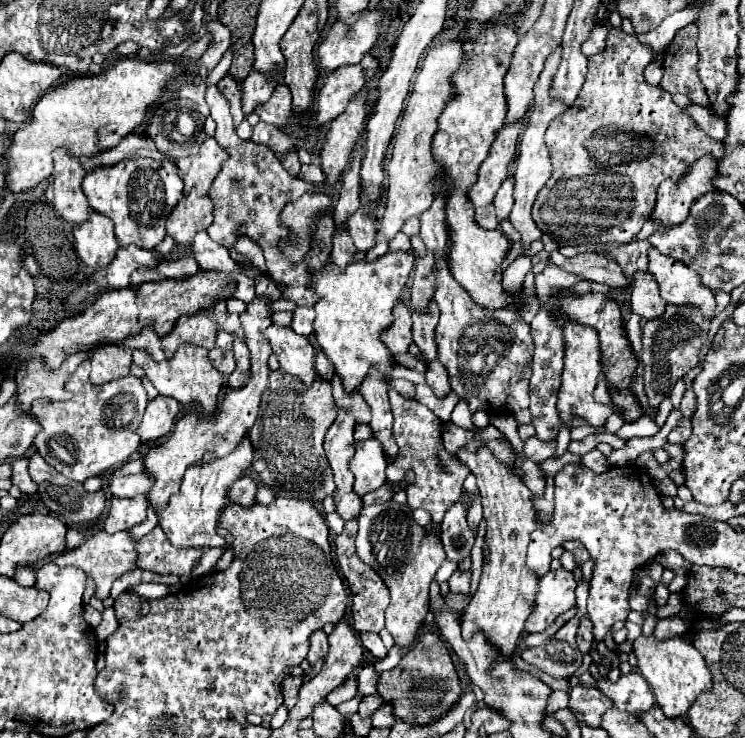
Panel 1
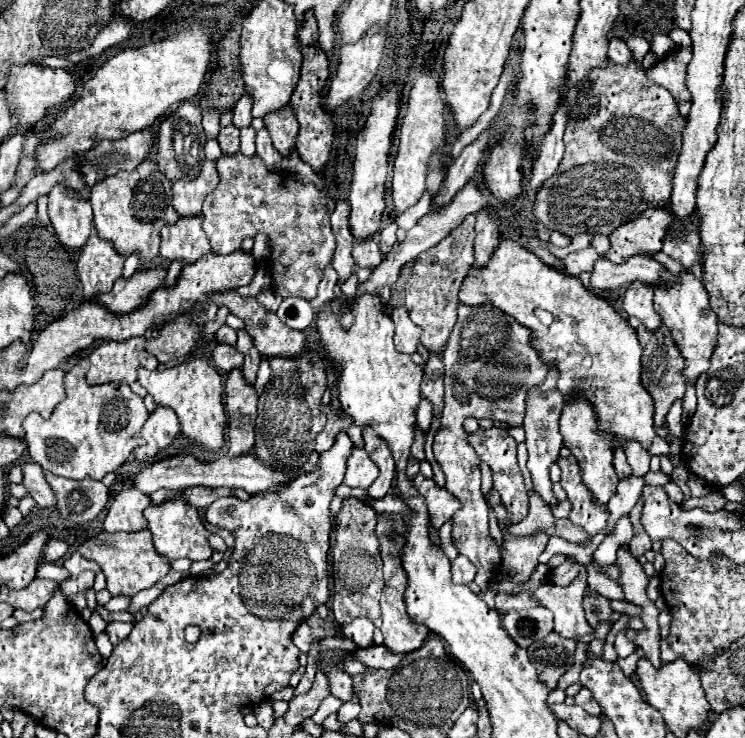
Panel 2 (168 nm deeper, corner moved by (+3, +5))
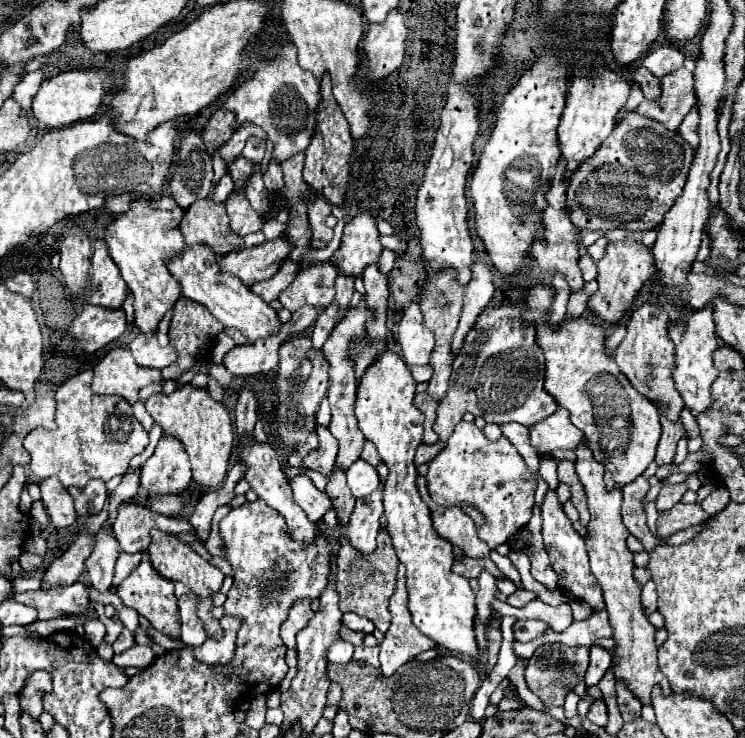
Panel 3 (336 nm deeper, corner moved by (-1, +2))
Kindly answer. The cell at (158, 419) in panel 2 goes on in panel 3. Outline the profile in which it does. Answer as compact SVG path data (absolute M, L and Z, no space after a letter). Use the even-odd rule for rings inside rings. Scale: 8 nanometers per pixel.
M160 439L154 455L142 465L142 487L150 495L182 495L192 481L188 455L174 439Z

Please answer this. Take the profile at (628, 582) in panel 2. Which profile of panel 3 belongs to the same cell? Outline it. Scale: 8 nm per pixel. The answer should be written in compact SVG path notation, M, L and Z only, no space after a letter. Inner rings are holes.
M582 441L576 449L576 473L584 485L586 497L588 497L588 511L590 511L590 523L588 523L588 537L586 537L586 551L590 557L590 569L592 575L598 579L606 609L610 615L610 625L614 629L614 641L616 649L614 655L614 667L616 667L616 679L624 681L630 693L640 699L642 705L650 705L650 691L652 687L660 687L662 695L672 695L672 689L668 685L668 679L664 673L658 671L658 659L656 659L656 645L654 645L654 633L656 629L650 625L650 621L642 613L640 605L640 585L634 581L632 571L632 551L626 547L628 529L622 523L620 505L622 505L622 491L612 489L606 491L604 487L604 467L592 459L592 451L588 451L588 445Z

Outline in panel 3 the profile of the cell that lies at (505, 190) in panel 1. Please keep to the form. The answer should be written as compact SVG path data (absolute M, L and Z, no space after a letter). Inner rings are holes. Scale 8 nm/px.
M478 259L476 267L472 267L472 283L468 283L468 287L464 287L460 323L458 323L458 329L452 335L452 355L454 357L460 353L464 337L476 325L476 319L488 307L494 293L496 293L496 287L494 287L494 281L492 281L490 265L484 263L482 259Z

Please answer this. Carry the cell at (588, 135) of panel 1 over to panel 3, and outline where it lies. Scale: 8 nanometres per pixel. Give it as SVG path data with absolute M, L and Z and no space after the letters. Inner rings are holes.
M636 111L620 119L612 135L592 159L572 175L566 199L580 229L628 229L650 231L664 221L664 215L680 197L694 151L680 133L644 119Z

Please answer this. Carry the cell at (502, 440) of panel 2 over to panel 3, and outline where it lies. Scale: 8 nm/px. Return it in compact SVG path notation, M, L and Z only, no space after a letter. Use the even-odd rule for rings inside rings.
M462 421L456 425L448 445L428 463L426 485L434 503L442 507L462 507L464 503L476 507L486 519L486 523L478 527L478 539L490 549L496 549L528 525L538 481L506 437L488 441L474 423Z

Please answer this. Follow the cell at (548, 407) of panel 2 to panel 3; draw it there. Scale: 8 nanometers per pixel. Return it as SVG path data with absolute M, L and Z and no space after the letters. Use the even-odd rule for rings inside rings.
M554 491L546 493L546 497L544 497L544 503L542 503L542 519L544 519L544 525L542 525L544 545L546 545L546 551L550 555L552 569L558 575L558 587L564 589L566 593L574 595L576 601L588 603L594 611L606 609L604 599L602 599L602 591L600 591L600 585L596 583L596 579L592 579L592 571L588 567L588 555L586 555L584 539L576 533L576 529L572 527L570 519L562 511L562 507L558 505L558 497L556 497Z

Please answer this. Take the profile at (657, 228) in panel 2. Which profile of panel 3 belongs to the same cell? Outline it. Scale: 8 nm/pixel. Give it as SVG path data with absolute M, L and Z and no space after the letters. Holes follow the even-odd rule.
M632 241L612 243L604 259L598 261L598 277L596 277L598 291L588 301L590 311L606 323L618 323L634 307L634 301L642 285L654 273L656 273L656 267L652 267L652 253L648 247L644 247L642 243L632 243Z

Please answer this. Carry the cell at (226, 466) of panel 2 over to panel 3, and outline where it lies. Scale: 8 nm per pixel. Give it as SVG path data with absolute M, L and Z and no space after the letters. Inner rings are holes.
M296 475L288 483L292 487L294 501L306 511L306 515L312 523L318 523L324 517L324 513L334 507L330 497L324 491L316 489L308 475Z

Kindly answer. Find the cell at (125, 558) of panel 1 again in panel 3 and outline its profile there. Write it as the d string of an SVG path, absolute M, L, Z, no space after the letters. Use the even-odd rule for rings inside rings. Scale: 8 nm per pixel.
M144 555L142 563L120 583L118 597L126 607L132 607L142 617L146 617L152 623L152 627L156 627L162 635L168 635L170 639L180 639L180 609L178 609L178 599L174 595L174 585L168 583L166 579L160 579L156 571L152 571L148 555Z

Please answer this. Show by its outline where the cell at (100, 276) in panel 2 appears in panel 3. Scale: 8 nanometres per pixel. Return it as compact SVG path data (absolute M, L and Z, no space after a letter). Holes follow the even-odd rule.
M96 241L96 249L92 255L92 279L90 279L88 303L108 309L120 309L126 295L128 287L108 253L106 243Z

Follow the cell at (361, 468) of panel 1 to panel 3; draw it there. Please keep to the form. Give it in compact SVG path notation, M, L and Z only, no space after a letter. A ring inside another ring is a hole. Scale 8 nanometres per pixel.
M358 459L356 463L352 463L352 467L346 469L346 477L348 477L348 487L352 489L352 495L356 499L368 497L380 483L376 469L362 459Z

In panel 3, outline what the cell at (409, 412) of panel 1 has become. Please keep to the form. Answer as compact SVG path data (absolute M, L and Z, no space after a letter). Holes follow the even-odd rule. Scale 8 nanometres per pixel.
M418 477L418 491L422 501L428 505L430 515L432 515L432 525L434 531L450 541L454 547L462 549L468 557L480 559L480 557L488 557L490 547L486 543L480 543L480 539L476 539L476 527L474 521L458 507L436 507L436 503L432 503L424 477Z

